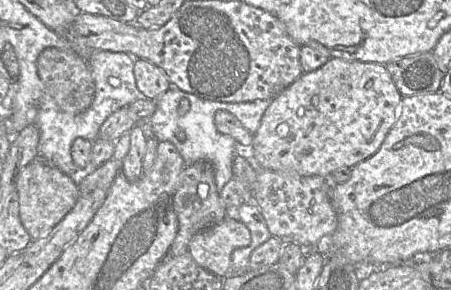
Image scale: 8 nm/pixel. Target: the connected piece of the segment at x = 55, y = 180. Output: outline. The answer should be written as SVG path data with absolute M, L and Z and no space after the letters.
M36 159L20 172L16 191L21 223L33 241L47 237L73 209L78 198L78 179L69 177L42 159Z

